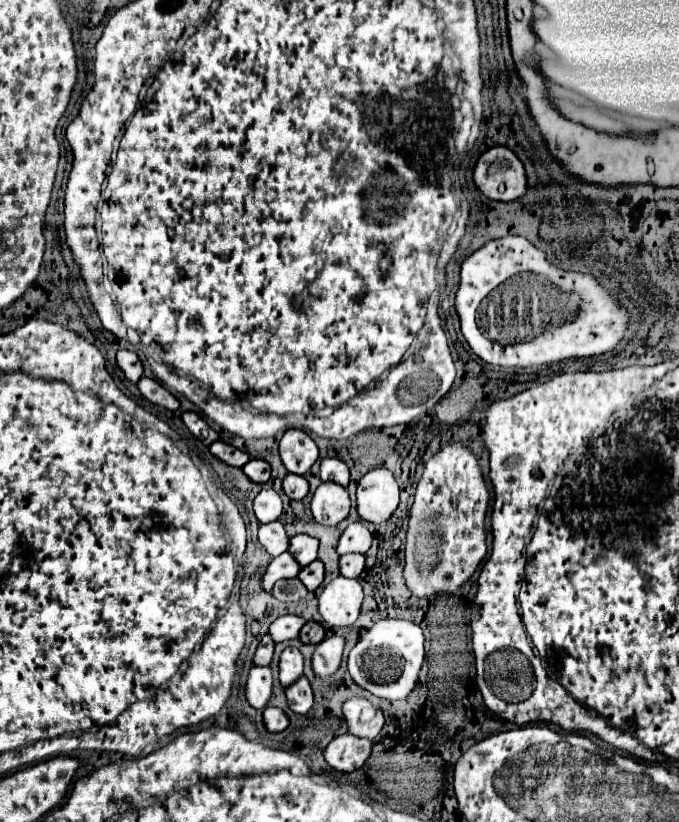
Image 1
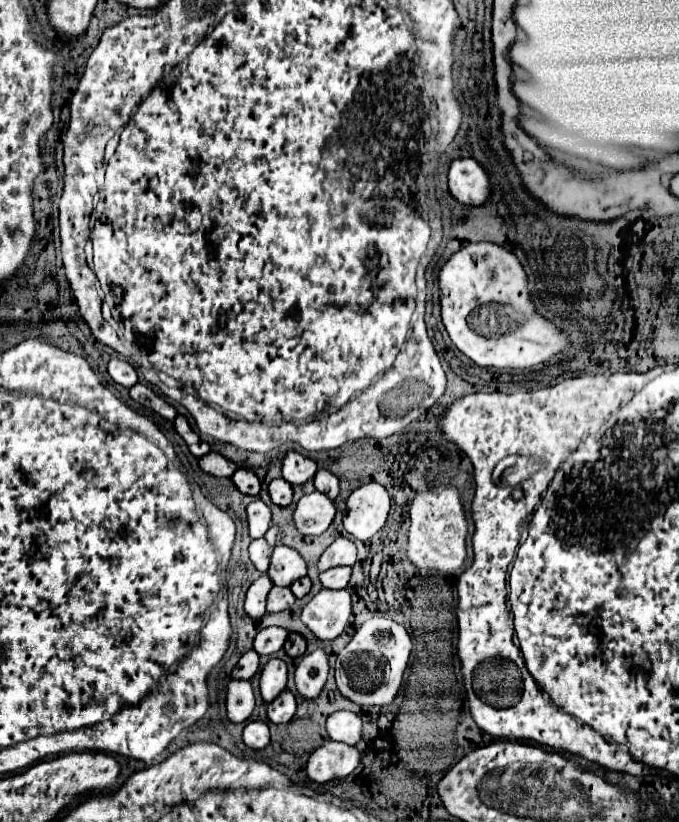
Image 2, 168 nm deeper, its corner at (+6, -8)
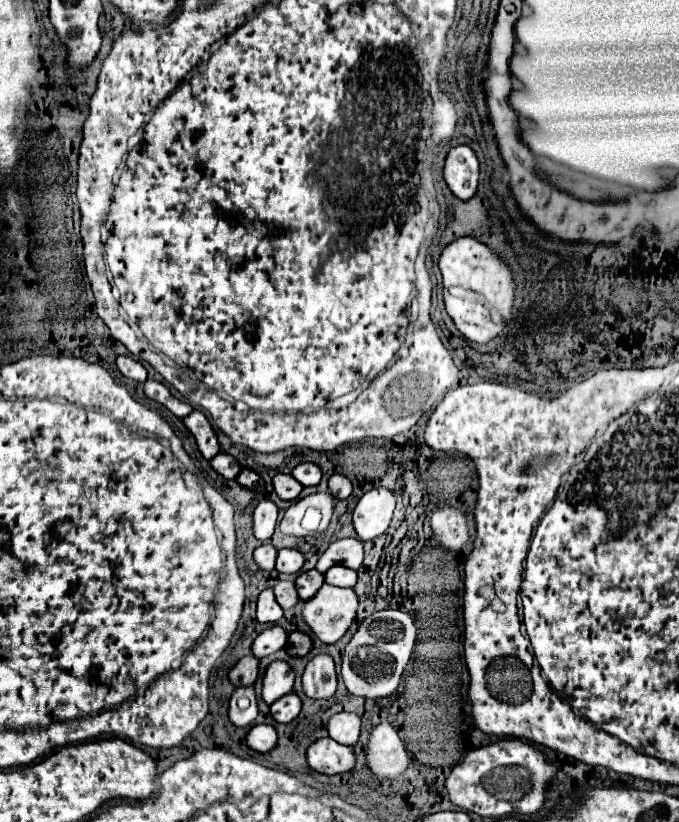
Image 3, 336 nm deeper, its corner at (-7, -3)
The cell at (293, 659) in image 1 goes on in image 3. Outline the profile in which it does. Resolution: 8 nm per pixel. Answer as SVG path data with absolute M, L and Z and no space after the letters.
M274 661L268 665L264 675L264 687L262 687L262 699L272 705L280 697L288 695L294 687L294 671L286 661Z

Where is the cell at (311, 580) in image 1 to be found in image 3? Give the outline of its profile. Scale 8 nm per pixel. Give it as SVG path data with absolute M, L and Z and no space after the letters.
M316 569L300 573L296 579L296 589L298 589L300 599L308 601L312 595L316 595L316 591L322 587L322 583L324 583L324 575Z

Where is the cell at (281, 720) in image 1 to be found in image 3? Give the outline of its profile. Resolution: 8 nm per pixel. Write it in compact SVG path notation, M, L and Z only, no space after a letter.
M254 725L246 737L246 743L250 749L260 751L260 753L268 753L276 747L278 743L278 733L272 725Z

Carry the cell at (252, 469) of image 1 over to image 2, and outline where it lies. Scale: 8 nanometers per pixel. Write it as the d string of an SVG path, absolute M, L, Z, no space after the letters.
M239 468L233 476L231 476L233 484L239 488L239 492L243 494L249 494L249 496L257 496L259 490L261 490L261 484L259 484L259 478L251 472L251 470L245 470L245 468Z

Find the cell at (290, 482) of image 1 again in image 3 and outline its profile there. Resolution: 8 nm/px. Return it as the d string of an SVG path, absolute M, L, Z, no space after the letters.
M278 473L274 479L274 491L278 493L280 499L286 499L286 501L294 501L298 499L300 491L302 491L302 485L292 477L292 475L284 475L284 473Z

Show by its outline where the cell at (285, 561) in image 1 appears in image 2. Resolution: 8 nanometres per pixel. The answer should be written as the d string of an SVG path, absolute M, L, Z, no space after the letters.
M265 574L249 586L247 598L245 598L245 614L251 620L259 620L265 614L265 598L267 598L267 592L271 590L271 586L273 584L271 584L271 580L267 580Z

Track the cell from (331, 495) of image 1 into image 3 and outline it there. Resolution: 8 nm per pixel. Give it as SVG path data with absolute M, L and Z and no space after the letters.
M312 493L298 499L282 517L280 531L284 535L306 537L312 533L322 533L332 521L336 507L336 497L330 493Z

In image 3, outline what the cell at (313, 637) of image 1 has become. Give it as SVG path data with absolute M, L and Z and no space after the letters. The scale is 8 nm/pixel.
M294 631L294 633L288 635L288 651L290 651L292 655L304 657L304 655L310 653L310 649L312 649L312 639L310 639L306 633Z

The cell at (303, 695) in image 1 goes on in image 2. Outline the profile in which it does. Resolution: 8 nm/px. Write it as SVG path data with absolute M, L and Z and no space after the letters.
M285 690L271 704L267 704L267 718L273 724L285 724L285 722L289 722L293 718L295 710L297 710L295 696L289 690Z

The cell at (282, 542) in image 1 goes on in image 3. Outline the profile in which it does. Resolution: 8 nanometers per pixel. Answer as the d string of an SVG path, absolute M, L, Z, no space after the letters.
M262 543L262 545L254 551L254 561L258 563L260 569L272 571L272 569L274 569L276 555L278 555L278 549L276 549L272 543Z

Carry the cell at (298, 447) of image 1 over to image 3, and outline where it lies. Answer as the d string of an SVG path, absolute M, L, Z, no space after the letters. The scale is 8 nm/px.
M300 463L292 471L294 479L298 479L304 487L308 485L318 485L322 479L322 469L316 463Z

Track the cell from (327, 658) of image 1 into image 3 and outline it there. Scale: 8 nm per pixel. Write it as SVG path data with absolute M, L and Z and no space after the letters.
M328 653L312 657L302 675L304 693L312 699L330 699L336 693L336 671L334 661Z

